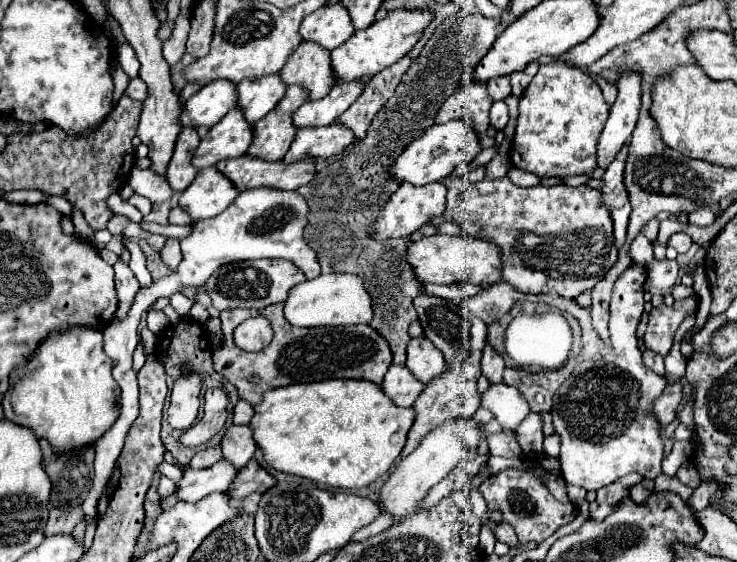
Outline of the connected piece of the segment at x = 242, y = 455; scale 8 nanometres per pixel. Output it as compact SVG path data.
M231 425L221 441L223 459L231 461L237 469L245 467L253 459L257 445L251 437L251 425Z

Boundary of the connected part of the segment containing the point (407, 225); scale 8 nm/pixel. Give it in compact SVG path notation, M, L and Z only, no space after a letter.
M439 181L427 183L427 185L423 185L423 189L419 189L415 185L399 185L399 189L387 201L385 209L379 213L377 223L373 227L373 235L379 239L413 235L421 225L429 223L431 217L441 215L445 211L445 195L447 195L447 187Z

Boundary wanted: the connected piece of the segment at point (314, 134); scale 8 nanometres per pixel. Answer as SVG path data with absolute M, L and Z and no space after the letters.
M331 123L323 127L307 127L299 129L295 141L291 143L291 149L283 157L285 163L293 163L303 159L305 155L313 157L333 157L343 153L345 147L355 143L355 133L347 129L341 123Z

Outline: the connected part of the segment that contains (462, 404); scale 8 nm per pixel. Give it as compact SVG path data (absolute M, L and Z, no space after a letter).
M421 293L415 301L413 301L419 321L423 325L425 337L429 341L433 341L433 345L437 349L441 349L445 361L447 361L447 373L443 373L443 377L435 377L435 381L431 381L431 385L425 387L425 391L419 395L419 399L415 401L413 409L415 409L415 423L411 427L404 449L400 454L400 458L404 459L411 454L420 444L423 437L435 429L439 423L443 423L445 419L451 417L471 417L475 415L477 407L479 407L479 391L477 391L477 379L481 375L481 351L485 345L485 337L487 337L487 325L475 317L469 309L453 305L447 299L441 297L431 297L427 293Z

